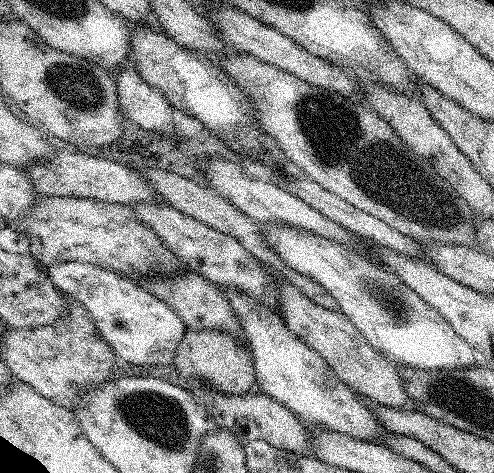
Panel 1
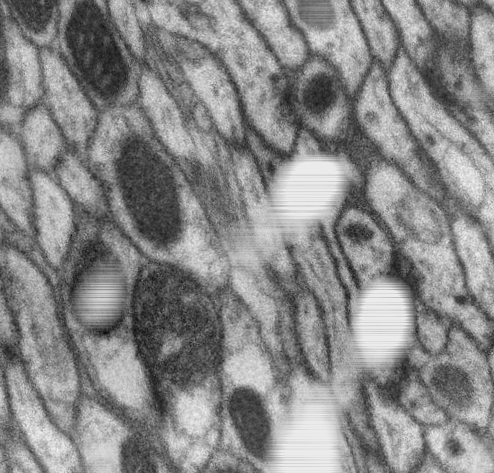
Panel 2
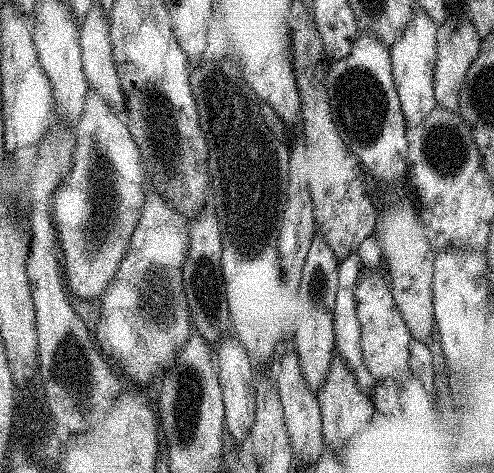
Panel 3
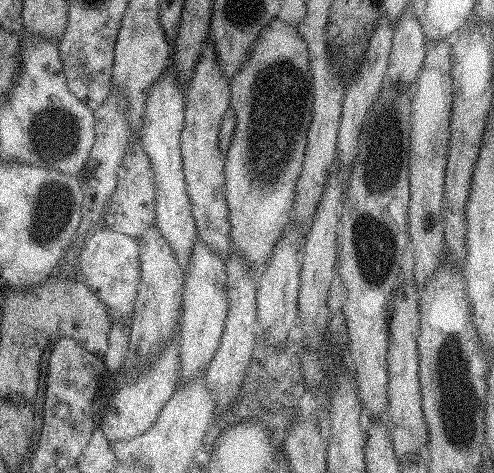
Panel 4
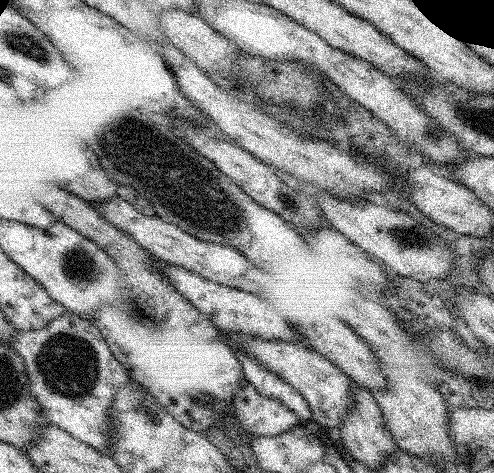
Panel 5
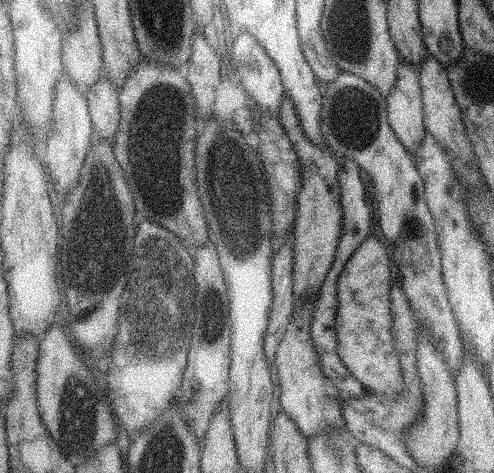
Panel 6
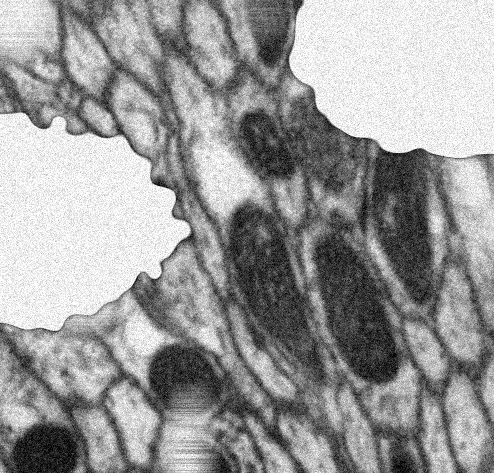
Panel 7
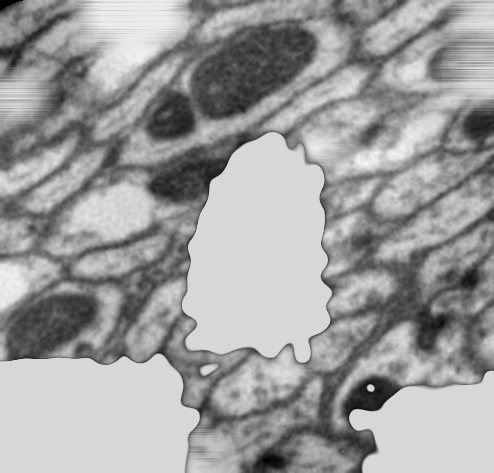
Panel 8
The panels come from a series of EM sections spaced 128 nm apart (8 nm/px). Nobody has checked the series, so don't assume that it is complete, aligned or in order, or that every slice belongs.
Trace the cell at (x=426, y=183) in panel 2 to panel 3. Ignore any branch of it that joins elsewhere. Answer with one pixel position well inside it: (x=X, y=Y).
(x=413, y=58)

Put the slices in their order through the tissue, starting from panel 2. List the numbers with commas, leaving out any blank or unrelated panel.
2, 6, 7, 3, 5, 4, 1, 8

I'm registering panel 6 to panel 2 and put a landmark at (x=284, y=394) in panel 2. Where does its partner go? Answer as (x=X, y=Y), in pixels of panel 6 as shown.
(x=230, y=384)

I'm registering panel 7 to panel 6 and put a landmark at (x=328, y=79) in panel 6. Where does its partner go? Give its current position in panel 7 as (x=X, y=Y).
(x=215, y=411)

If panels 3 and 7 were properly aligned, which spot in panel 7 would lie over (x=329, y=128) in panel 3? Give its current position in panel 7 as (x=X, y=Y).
(x=214, y=356)

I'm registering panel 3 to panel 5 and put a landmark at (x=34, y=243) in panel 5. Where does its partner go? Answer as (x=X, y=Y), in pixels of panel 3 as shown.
(x=363, y=49)

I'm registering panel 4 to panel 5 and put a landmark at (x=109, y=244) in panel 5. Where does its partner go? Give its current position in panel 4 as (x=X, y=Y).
(x=174, y=118)

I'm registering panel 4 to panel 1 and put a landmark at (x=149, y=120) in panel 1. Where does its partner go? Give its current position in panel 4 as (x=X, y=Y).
(x=289, y=384)

